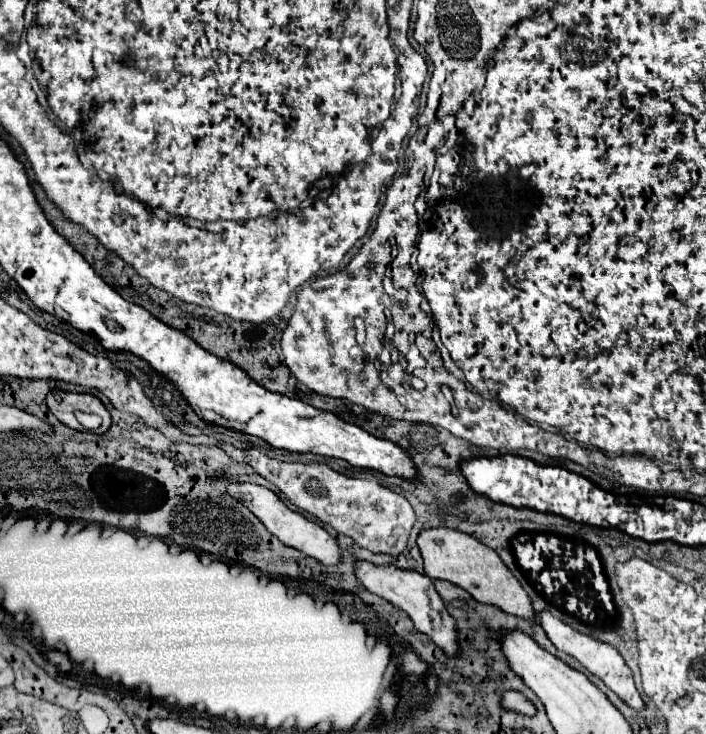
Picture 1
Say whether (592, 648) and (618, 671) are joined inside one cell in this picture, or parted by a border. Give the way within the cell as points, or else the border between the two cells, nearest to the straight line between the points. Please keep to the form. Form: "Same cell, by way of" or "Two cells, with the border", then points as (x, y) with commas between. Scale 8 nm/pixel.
Same cell, by way of (607, 658)

